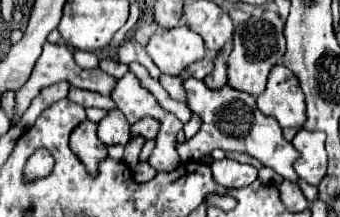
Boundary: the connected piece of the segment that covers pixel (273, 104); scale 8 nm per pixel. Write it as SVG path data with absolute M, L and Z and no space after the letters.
M282 64L272 68L266 90L256 98L258 110L264 116L272 116L280 126L302 126L306 120L304 92L298 78Z

